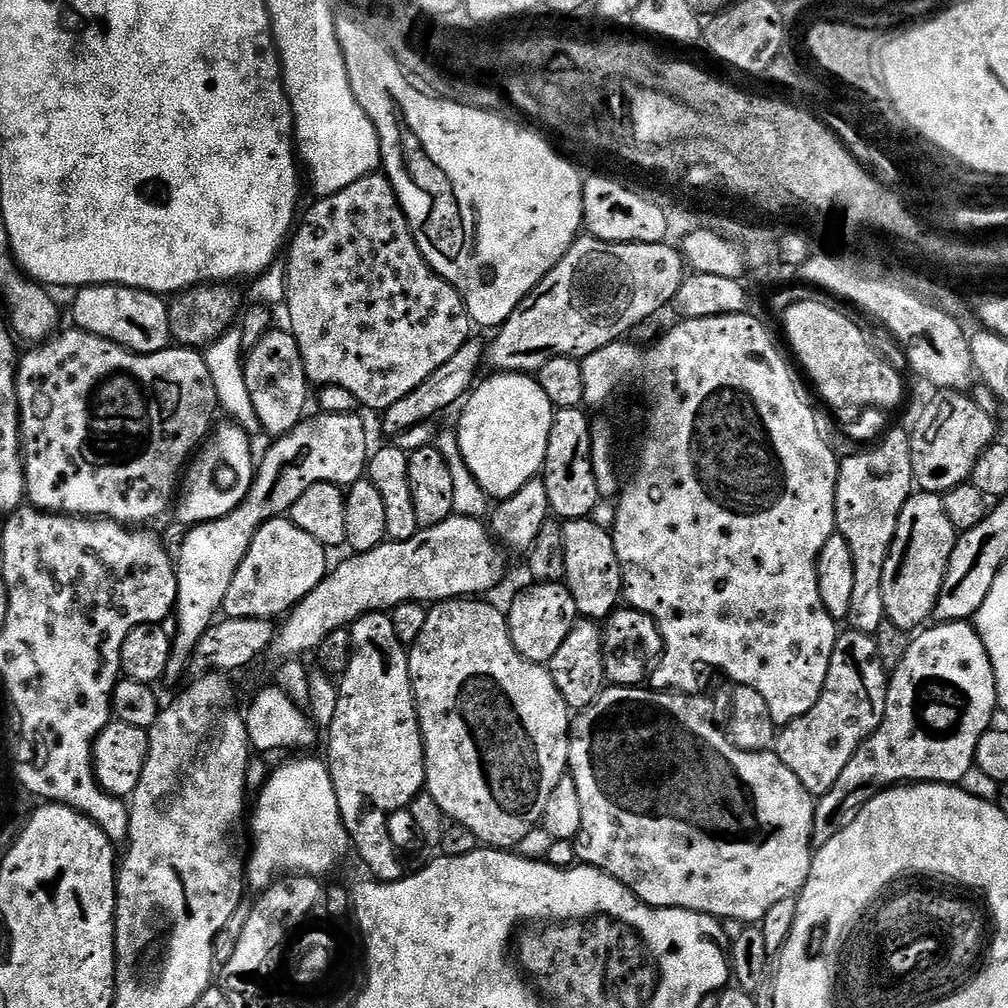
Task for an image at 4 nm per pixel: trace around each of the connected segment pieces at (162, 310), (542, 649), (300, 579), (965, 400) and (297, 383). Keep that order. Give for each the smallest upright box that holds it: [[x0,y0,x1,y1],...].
[[71,284,172,354],[506,582,576,665],[223,519,330,621],[910,390,997,494],[243,330,310,438]]

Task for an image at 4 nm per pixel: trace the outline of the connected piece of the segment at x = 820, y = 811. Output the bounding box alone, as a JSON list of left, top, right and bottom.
[812,620,998,848]

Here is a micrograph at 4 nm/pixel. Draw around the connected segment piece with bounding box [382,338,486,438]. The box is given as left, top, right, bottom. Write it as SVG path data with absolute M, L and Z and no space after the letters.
M469 338L458 350L458 354L454 354L454 358L450 358L450 362L446 362L446 366L438 366L438 370L434 370L434 374L430 374L430 378L426 378L426 382L422 382L422 386L418 386L418 390L406 394L406 398L394 402L394 406L390 406L382 413L385 434L389 438L401 436L414 426L431 421L433 419L431 416L446 411L451 404L459 405L477 383L476 371L479 370L480 364L482 368L485 356L485 345L483 343L480 345L476 338Z

